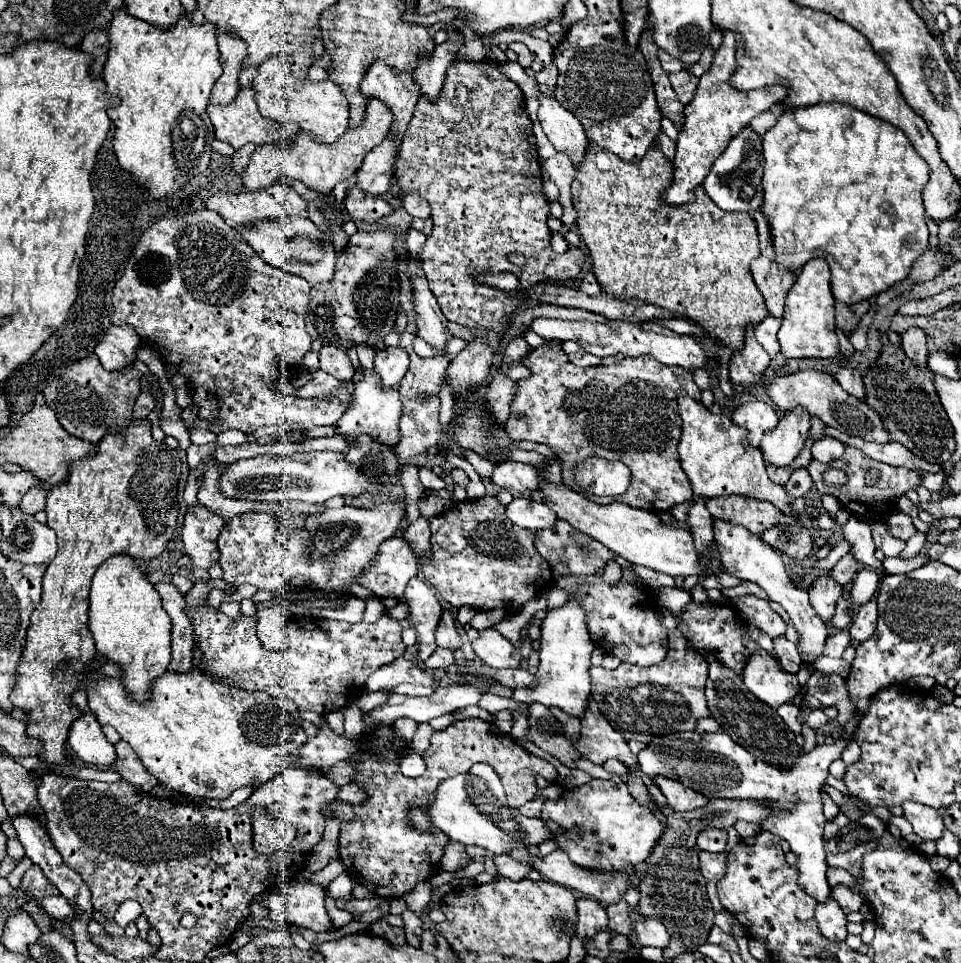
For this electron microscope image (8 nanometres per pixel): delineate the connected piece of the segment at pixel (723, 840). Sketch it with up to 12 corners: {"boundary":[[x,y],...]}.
{"boundary":[[707,827],[697,845],[703,851],[719,853],[727,845],[727,831]]}

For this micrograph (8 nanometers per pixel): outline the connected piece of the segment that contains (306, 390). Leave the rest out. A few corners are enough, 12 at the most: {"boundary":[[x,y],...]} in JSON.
{"boundary":[[319,371],[297,397],[331,397],[339,379]]}

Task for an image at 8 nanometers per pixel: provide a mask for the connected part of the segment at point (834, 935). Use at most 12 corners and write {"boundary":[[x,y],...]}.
{"boundary":[[837,901],[817,905],[815,919],[825,939],[845,941],[847,919]]}

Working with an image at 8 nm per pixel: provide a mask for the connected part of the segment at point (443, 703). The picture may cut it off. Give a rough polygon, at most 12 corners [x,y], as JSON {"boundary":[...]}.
{"boundary":[[475,685],[437,687],[427,697],[391,699],[365,715],[365,725],[417,723],[477,705]]}

